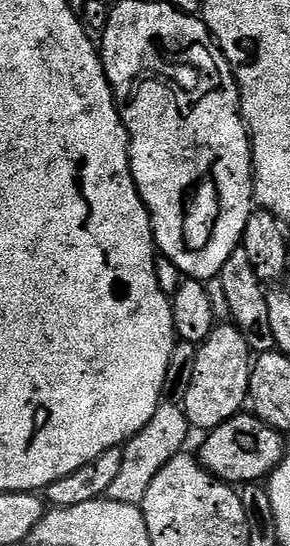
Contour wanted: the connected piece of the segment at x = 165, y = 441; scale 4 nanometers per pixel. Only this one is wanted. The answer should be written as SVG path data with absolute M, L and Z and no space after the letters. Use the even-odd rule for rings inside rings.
M163 402L158 405L151 421L138 434L128 441L123 452L122 469L115 478L114 485L109 489L107 498L127 505L140 505L147 494L147 488L154 481L155 476L174 457L182 453L182 448L191 435L189 420L180 405Z

